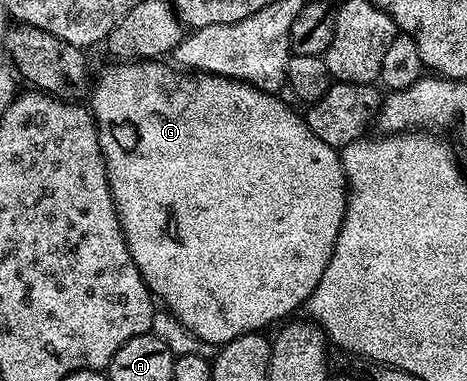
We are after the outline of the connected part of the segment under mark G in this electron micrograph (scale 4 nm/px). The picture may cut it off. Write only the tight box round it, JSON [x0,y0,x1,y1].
[90,60,348,348]

